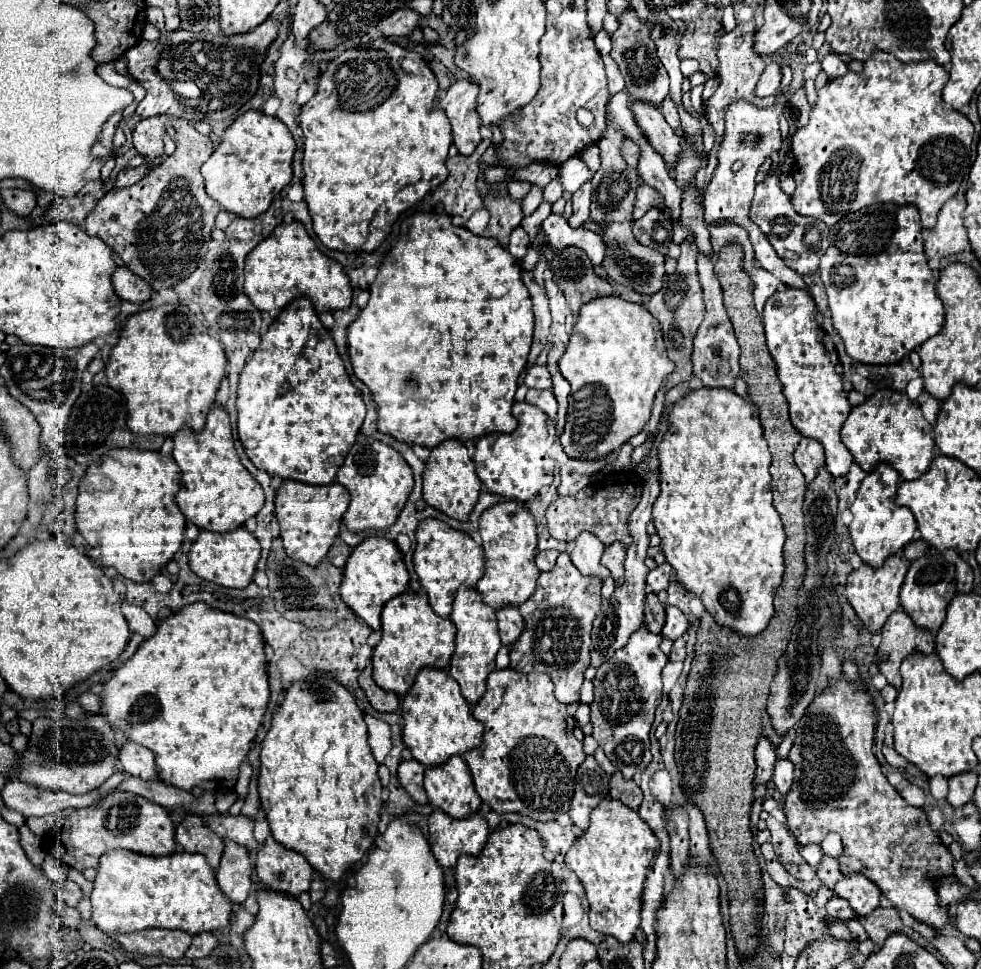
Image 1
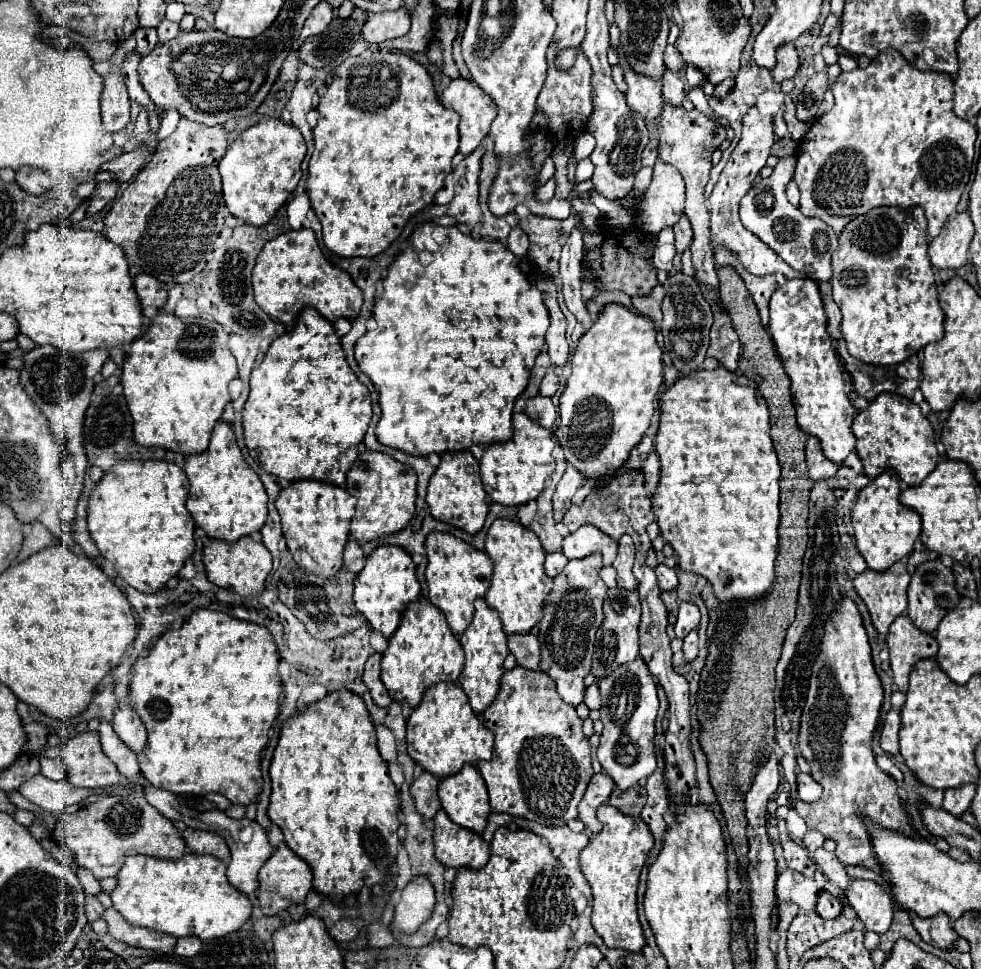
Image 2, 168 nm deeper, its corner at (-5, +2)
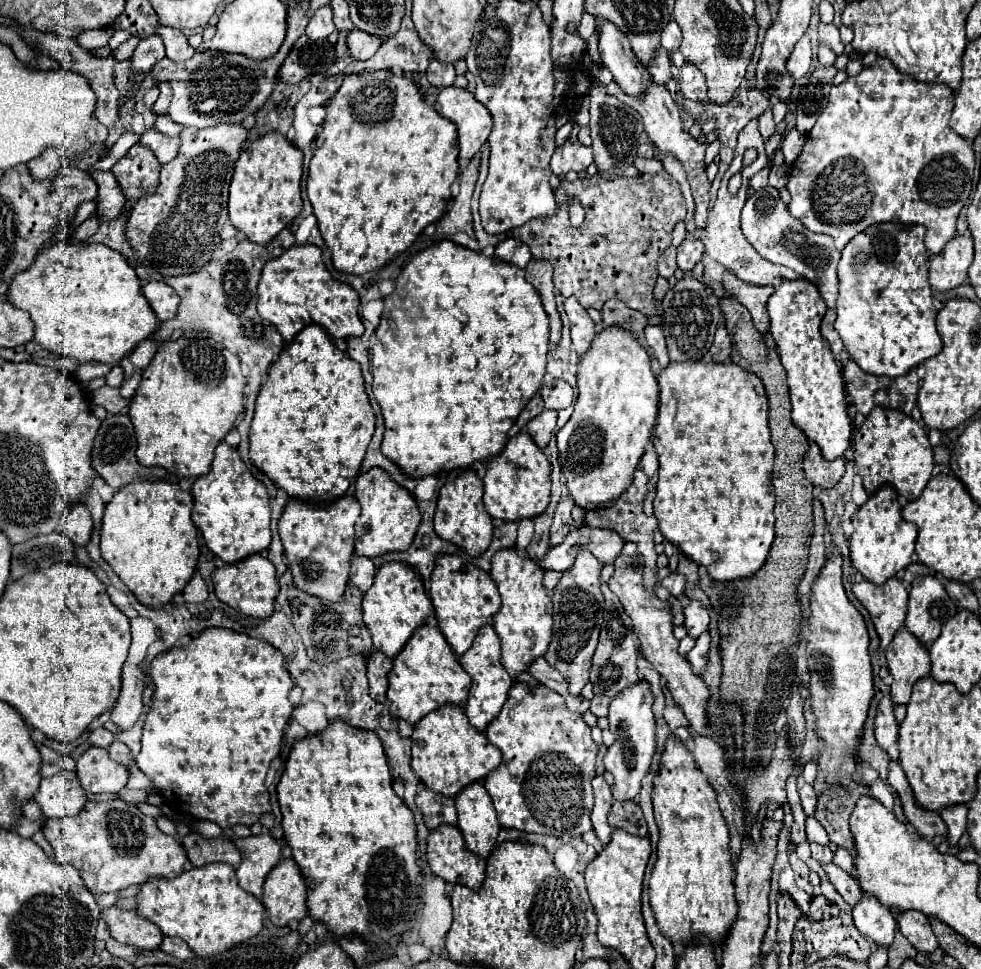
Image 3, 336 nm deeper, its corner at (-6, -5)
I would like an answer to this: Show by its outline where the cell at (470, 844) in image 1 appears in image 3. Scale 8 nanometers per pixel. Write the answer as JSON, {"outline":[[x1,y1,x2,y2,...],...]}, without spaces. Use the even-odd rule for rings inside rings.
{"outline":[[440,825,426,839,426,857,434,875,452,885,466,885,472,891,484,881,486,861,468,851,458,827]]}

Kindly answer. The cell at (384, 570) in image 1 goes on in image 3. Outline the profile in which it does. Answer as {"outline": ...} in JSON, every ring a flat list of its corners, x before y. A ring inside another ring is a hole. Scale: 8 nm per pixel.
{"outline":[[384,563,376,577,374,585,364,593,364,623,372,635,374,647,382,651,388,657,396,657,406,641,412,637,412,633,422,627,430,615,434,615,434,605,424,591,422,579,416,575,416,571,410,565,404,563]]}

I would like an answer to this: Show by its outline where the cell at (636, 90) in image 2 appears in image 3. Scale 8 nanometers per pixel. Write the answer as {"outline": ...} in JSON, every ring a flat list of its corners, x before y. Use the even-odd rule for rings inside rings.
{"outline":[[610,21,598,23,598,51,602,55,604,67,608,67,614,75,614,81,634,97,640,97,646,85,650,83,650,73,640,59,632,53,628,37,616,29]]}

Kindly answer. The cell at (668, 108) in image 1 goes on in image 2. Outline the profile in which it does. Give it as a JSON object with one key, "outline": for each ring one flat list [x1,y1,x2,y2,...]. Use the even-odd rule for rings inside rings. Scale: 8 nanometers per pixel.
{"outline":[[665,70,665,76,663,76,663,98,667,102,671,102,671,106,681,104,685,98,683,80,677,74,673,74,671,70]]}

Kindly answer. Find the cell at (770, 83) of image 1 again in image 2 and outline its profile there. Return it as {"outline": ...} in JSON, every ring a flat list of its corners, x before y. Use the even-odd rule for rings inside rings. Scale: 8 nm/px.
{"outline":[[793,42,785,44,783,48,779,48,777,50,777,64,771,70,773,80,775,82,783,82,785,78,793,78,797,68,799,68,799,60,797,60,797,52,795,52]]}

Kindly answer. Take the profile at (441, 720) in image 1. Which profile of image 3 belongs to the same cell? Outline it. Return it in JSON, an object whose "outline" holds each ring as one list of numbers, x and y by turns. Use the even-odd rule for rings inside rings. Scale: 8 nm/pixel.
{"outline":[[444,705,422,717,412,733,412,771,434,793,456,797,460,789,482,781,502,763,502,753,488,743,486,735,476,731,460,705]]}

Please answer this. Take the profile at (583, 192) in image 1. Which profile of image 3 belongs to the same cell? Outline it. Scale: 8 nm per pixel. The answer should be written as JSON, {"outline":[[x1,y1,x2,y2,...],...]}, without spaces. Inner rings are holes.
{"outline":[[568,297,564,301,564,309,566,309,566,315,570,319,570,335,572,335,572,347,578,355,586,353,592,339,596,337,596,327,592,323,592,319,588,317,586,309,574,299,574,297]]}

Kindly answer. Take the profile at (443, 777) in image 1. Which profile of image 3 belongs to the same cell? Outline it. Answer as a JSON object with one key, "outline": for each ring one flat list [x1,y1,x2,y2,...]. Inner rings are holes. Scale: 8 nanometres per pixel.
{"outline":[[472,783,460,791,456,801,458,827,464,835,466,847,478,857,486,857,496,847,500,833,500,823,496,819,496,809,482,783]]}

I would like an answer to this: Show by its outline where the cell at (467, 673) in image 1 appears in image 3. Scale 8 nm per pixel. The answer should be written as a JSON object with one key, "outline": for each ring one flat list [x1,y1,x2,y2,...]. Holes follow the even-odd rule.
{"outline":[[486,625,480,629,472,647,460,657,460,665,472,677,472,687,470,687,470,695,468,695,468,703,464,707,464,713,470,719,474,729,486,731,486,727,500,713,500,709,508,697,508,689,512,687,512,679,500,663,500,639,498,639,496,631,492,629,492,625]]}

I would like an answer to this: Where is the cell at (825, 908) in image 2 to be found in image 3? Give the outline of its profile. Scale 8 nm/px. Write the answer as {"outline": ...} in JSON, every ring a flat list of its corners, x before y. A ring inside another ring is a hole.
{"outline":[[818,895,818,897,812,897,810,901,810,909,808,909,808,917,810,919,822,919,824,915,824,907,828,905,828,899,824,895]]}

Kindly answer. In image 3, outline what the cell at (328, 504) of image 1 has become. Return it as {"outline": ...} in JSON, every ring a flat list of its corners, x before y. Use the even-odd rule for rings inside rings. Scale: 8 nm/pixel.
{"outline":[[344,495,332,503,316,505,290,499,286,511,278,521,288,567,292,571,294,585,310,595,328,601,342,601,348,585,350,559,354,555,354,523,360,517,360,503]]}

